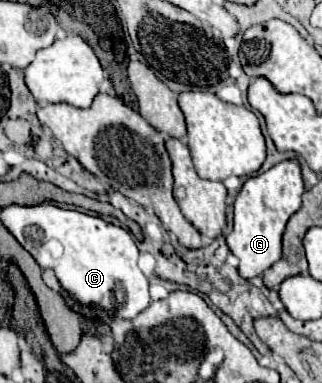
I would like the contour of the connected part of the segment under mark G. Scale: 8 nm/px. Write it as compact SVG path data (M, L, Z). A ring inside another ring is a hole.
M286 160L276 164L264 174L252 176L244 182L234 202L234 228L228 234L228 248L240 260L238 272L242 278L252 280L262 276L274 262L282 258L282 232L288 218L300 208L300 196L304 192L300 164Z

